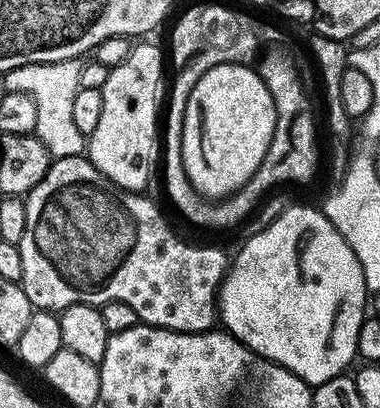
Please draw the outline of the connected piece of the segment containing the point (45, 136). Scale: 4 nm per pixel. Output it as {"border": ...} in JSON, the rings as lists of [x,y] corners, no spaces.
{"border":[[[73,60],[70,62],[57,62],[43,66],[26,66],[19,71],[18,77],[22,81],[22,89],[32,95],[40,109],[40,125],[38,137],[40,143],[48,149],[53,159],[65,158],[66,156],[78,156],[86,150],[86,135],[78,130],[74,124],[71,112],[74,109],[74,100],[81,86],[79,76],[81,63]]]}

